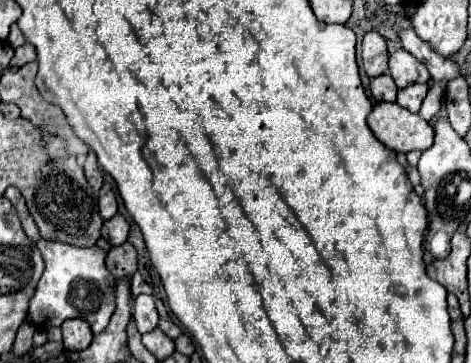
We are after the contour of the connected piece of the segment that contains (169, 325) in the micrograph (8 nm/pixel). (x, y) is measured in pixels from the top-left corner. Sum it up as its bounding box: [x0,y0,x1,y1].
[156,300,182,338]

